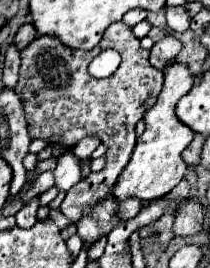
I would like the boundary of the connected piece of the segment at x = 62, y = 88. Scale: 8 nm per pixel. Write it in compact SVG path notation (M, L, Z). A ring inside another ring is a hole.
M114 23L108 27L108 31L104 33L104 39L92 49L92 51L74 51L68 49L64 45L60 45L60 41L56 41L56 37L38 37L36 41L32 41L32 45L28 45L22 51L22 65L20 65L20 81L16 85L16 93L22 101L24 113L26 113L26 123L28 123L28 133L32 139L44 139L48 143L62 143L67 147L73 147L82 137L96 133L102 143L108 145L108 153L106 153L106 167L98 173L90 173L86 179L82 179L76 187L72 187L66 193L66 199L60 205L60 211L68 217L70 223L78 223L84 215L88 215L92 211L92 207L100 201L104 201L106 197L110 197L110 189L114 187L118 175L122 173L122 169L126 167L126 163L130 161L130 155L134 151L136 145L136 123L144 117L144 113L156 103L160 91L162 91L162 83L164 83L164 73L156 71L150 63L148 63L148 51L140 47L140 39L132 33L132 27L128 27L126 23ZM104 49L116 49L122 55L122 63L118 67L118 71L114 75L110 75L108 79L94 79L88 73L88 65L90 61Z

